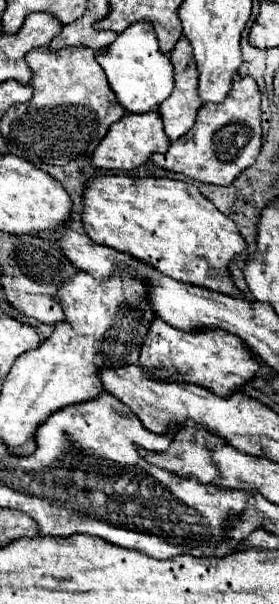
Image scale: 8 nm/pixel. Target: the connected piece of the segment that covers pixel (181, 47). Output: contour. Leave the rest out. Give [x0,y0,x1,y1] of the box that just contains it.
[157,39,203,141]

